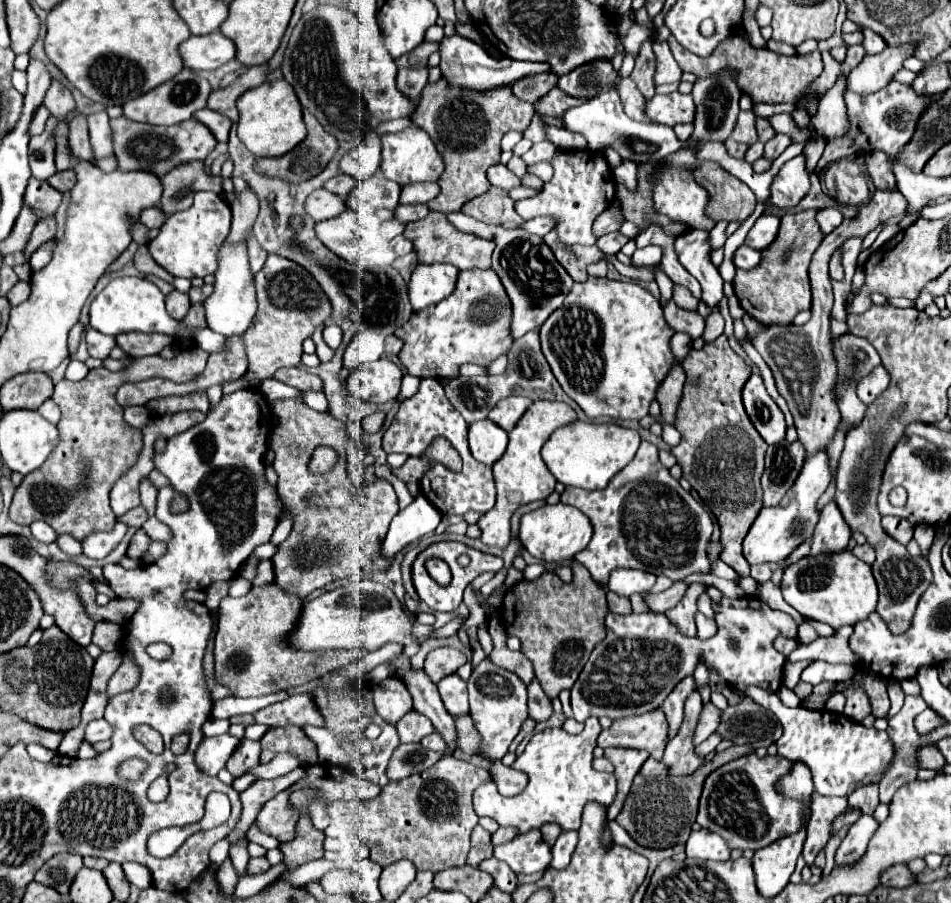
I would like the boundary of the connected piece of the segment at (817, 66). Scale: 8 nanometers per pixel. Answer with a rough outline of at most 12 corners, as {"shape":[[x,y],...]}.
{"shape":[[741,36],[707,58],[669,42],[695,76],[739,68],[753,102],[795,102],[823,70],[819,50],[779,56]]}

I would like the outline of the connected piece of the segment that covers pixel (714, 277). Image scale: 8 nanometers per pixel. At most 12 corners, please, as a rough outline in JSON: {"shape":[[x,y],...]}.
{"shape":[[707,230],[675,242],[679,262],[701,282],[711,308],[723,298],[723,278],[711,262]]}

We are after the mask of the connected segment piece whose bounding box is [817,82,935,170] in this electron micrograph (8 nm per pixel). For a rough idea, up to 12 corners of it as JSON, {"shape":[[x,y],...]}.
{"shape":[[891,82],[869,96],[845,92],[851,128],[827,140],[817,164],[855,152],[891,158],[915,130],[915,96]]}

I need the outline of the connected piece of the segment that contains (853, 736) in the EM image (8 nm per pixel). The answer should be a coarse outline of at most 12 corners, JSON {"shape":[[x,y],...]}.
{"shape":[[745,694],[779,718],[779,756],[803,760],[817,794],[849,796],[881,780],[887,732],[845,714],[787,708]]}

